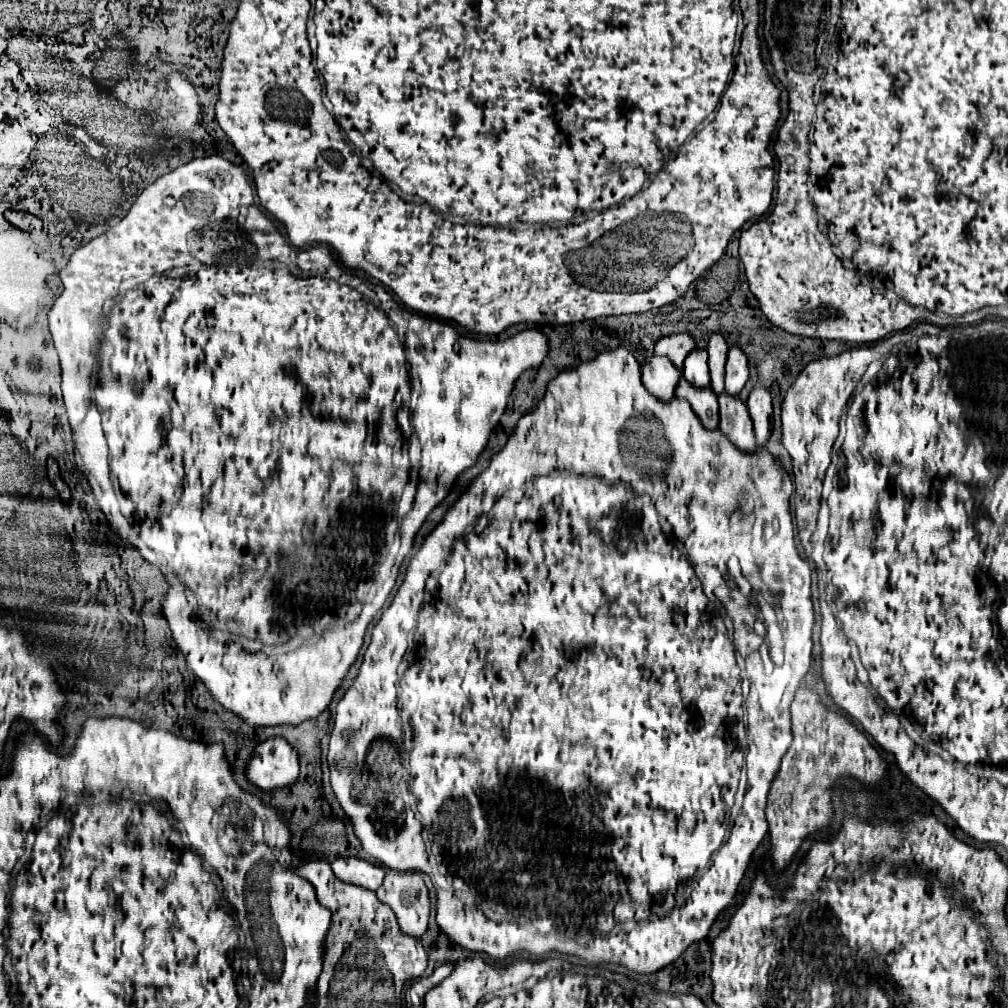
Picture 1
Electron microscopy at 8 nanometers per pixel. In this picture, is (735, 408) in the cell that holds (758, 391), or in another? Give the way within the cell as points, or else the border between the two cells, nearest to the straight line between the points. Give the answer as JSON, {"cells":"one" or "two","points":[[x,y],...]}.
{"cells":"two","points":[[746,402],[746,407],[748,407],[749,414],[753,419],[757,448]]}

